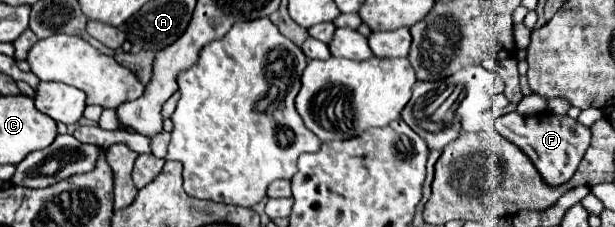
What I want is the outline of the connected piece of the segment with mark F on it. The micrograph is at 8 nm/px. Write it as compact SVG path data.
M517 111L499 117L499 133L515 143L527 157L535 163L541 177L549 185L561 185L573 177L577 171L577 165L591 145L591 127L581 125L577 119L571 119L569 115L553 115L553 113L539 113L533 117L521 115Z

